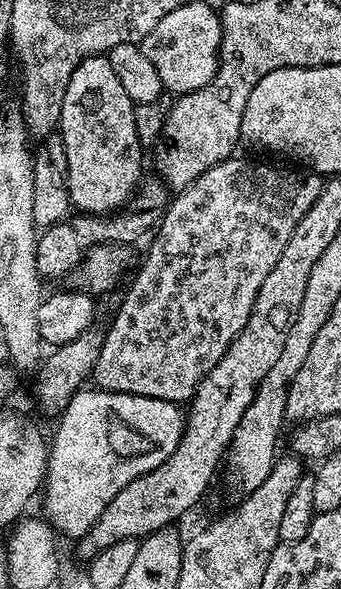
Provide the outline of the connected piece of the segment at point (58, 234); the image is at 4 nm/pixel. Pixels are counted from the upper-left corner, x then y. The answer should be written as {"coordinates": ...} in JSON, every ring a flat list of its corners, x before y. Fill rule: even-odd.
{"coordinates":[[145,176,142,184,132,194,132,200,111,215,76,215,76,218,73,216,45,228,39,234,37,243,37,271,41,278,62,276,72,264,73,268,84,254,96,245,133,243,132,241,138,240,148,228,151,230,170,204,170,193,164,182,152,177]]}

